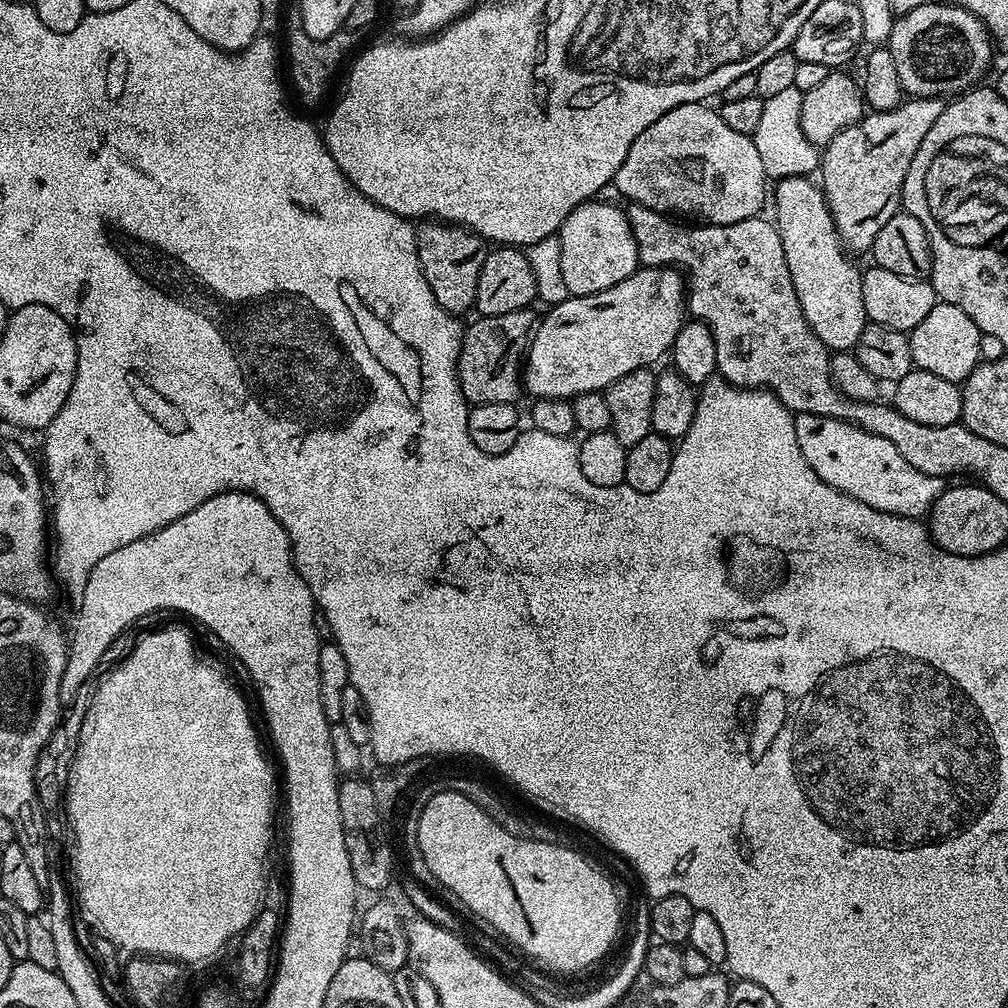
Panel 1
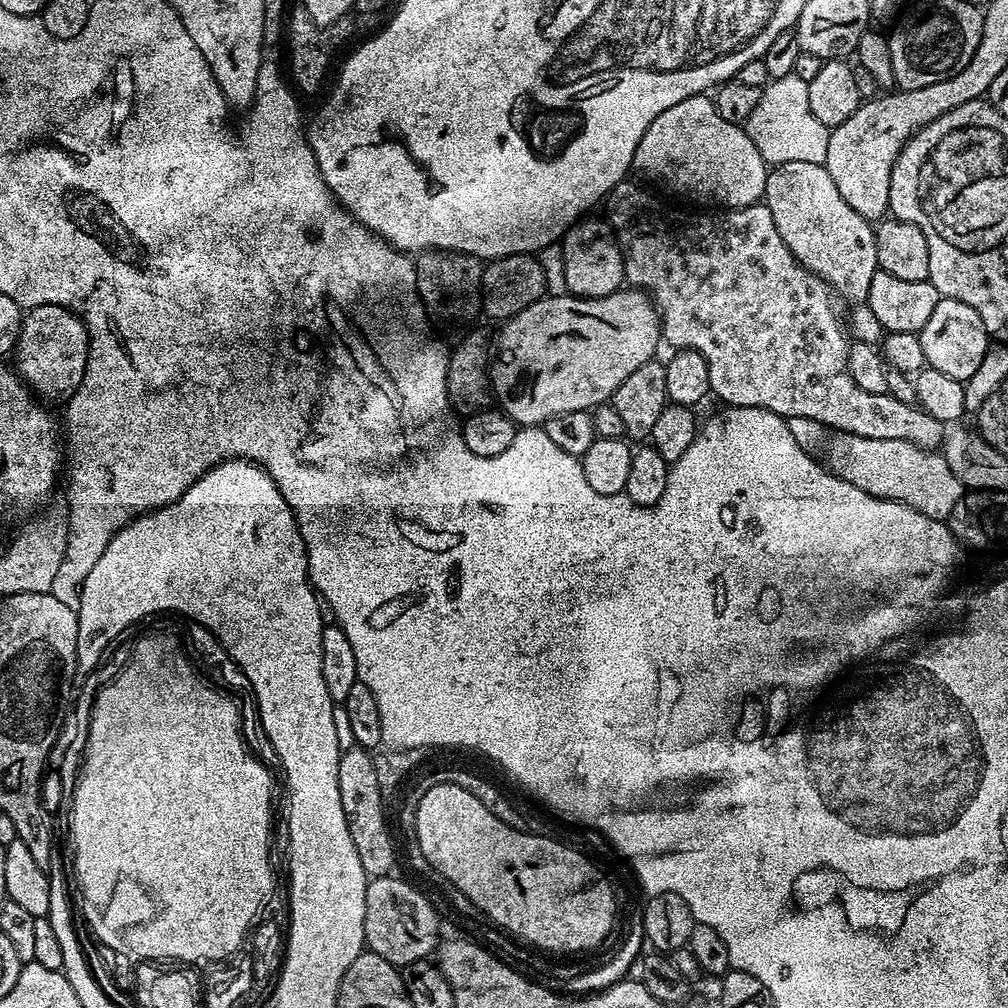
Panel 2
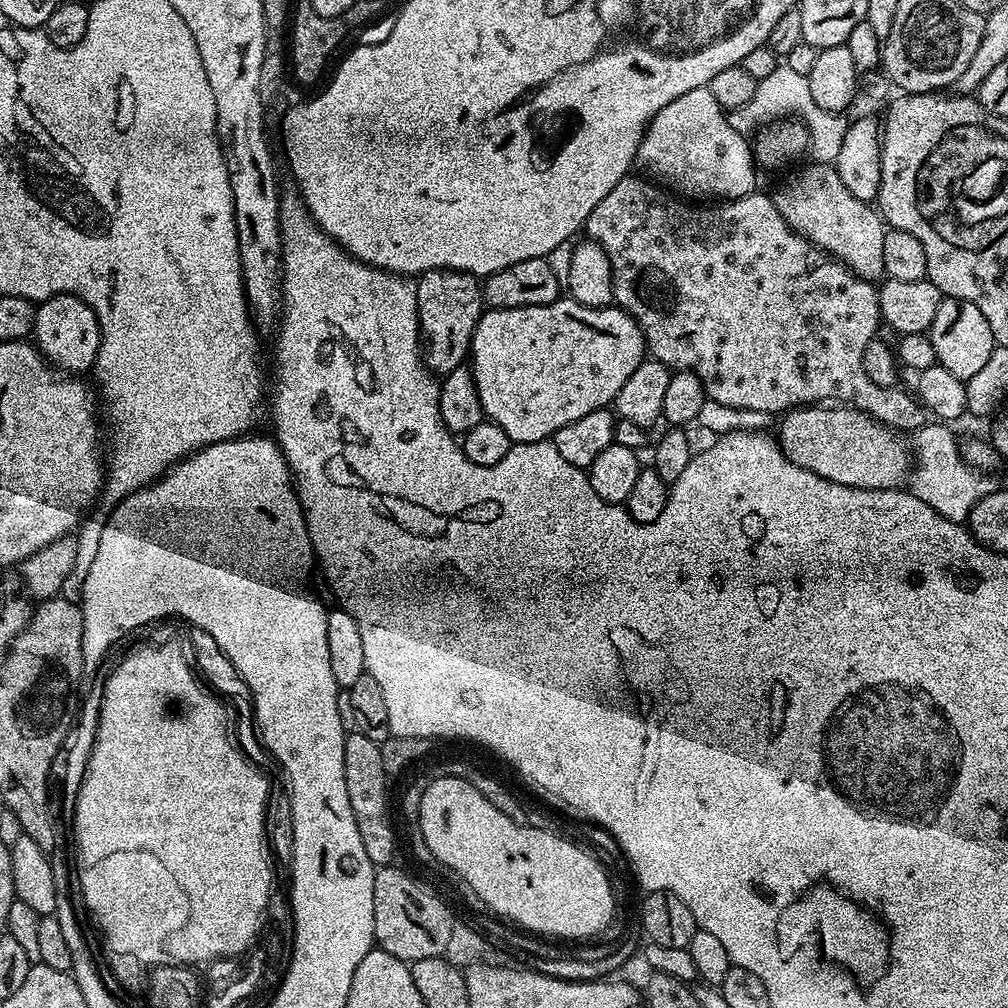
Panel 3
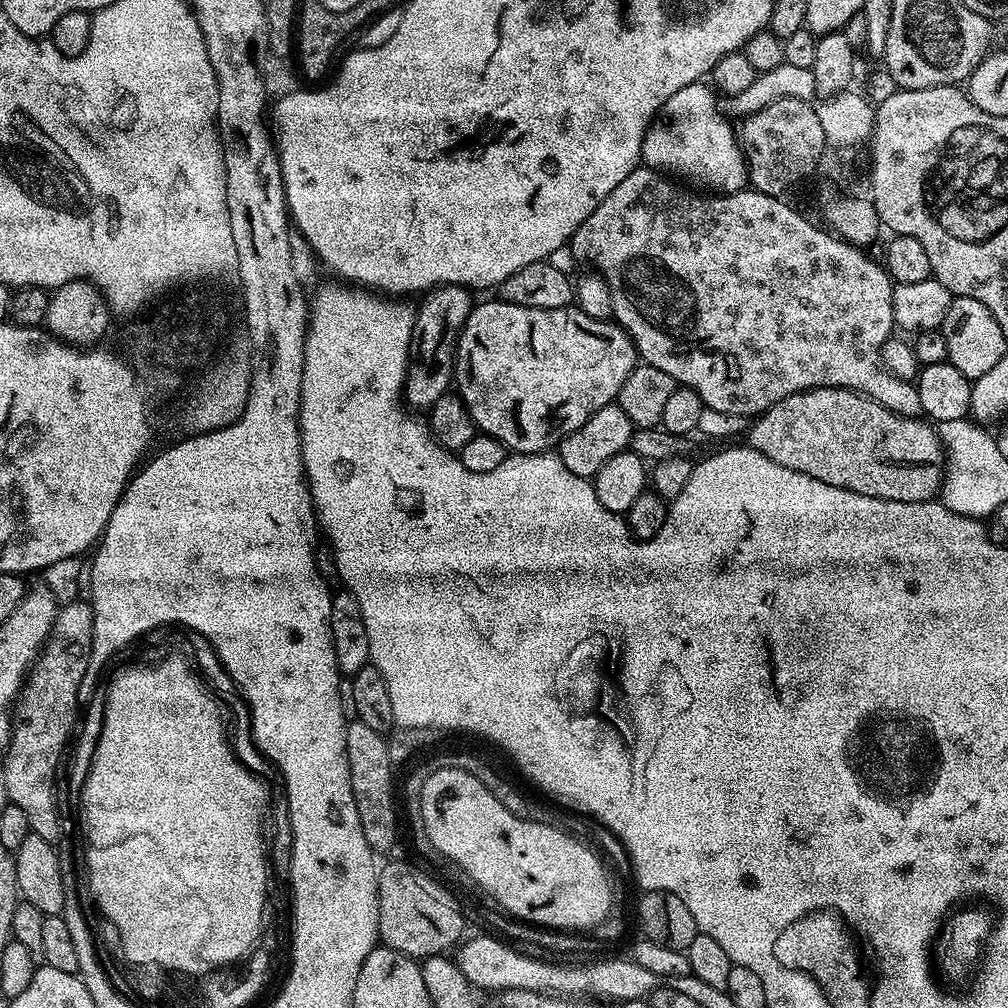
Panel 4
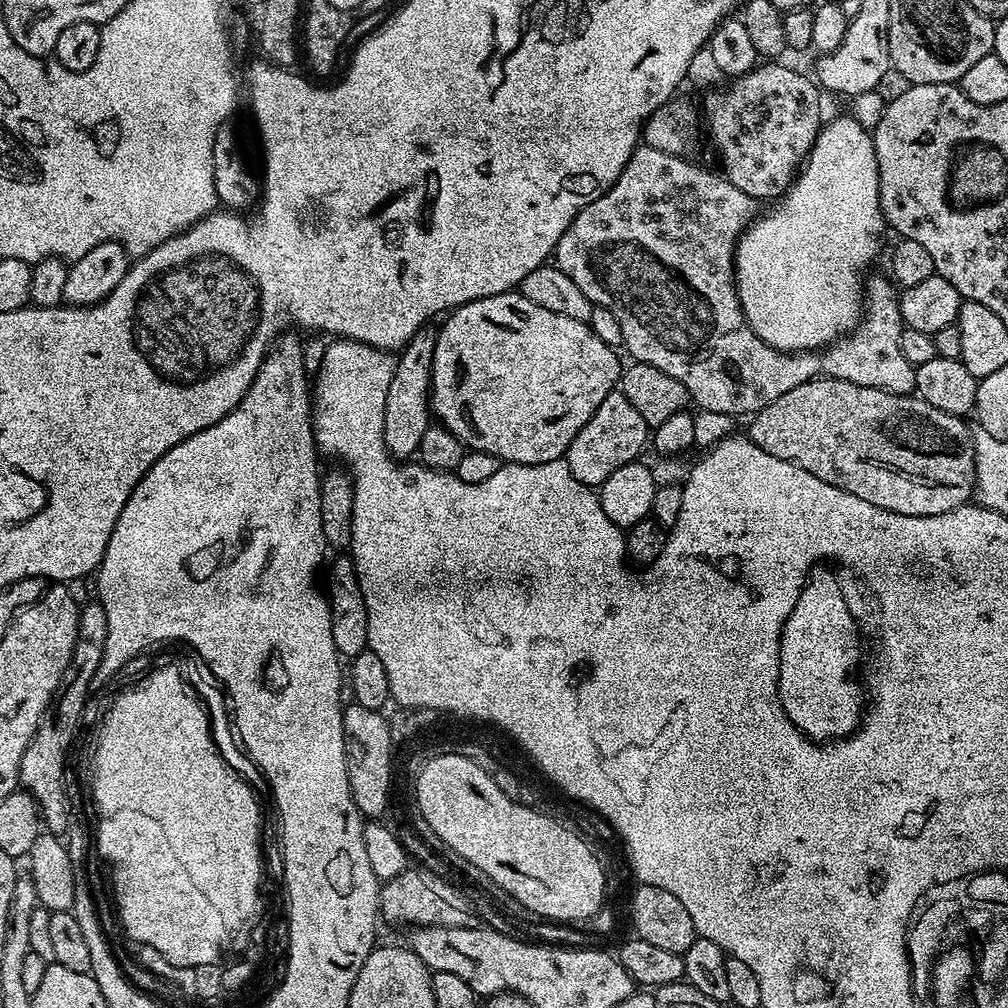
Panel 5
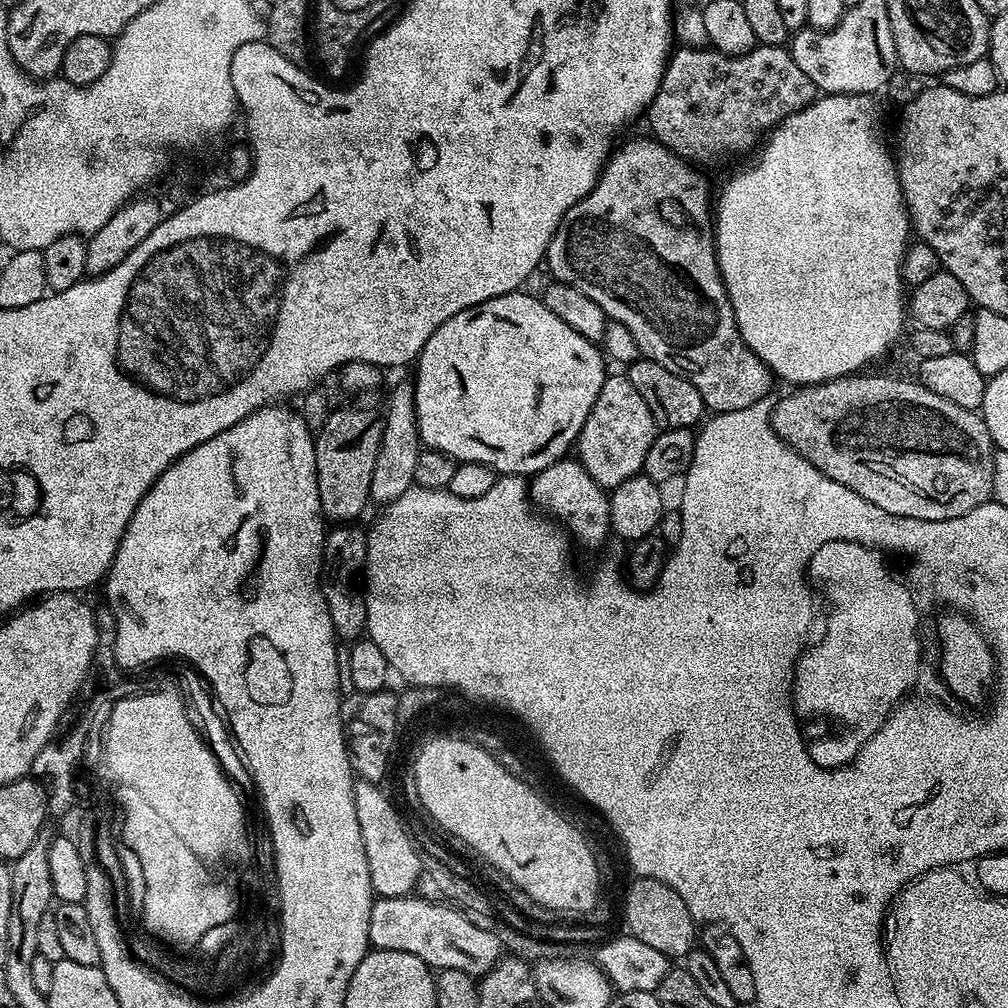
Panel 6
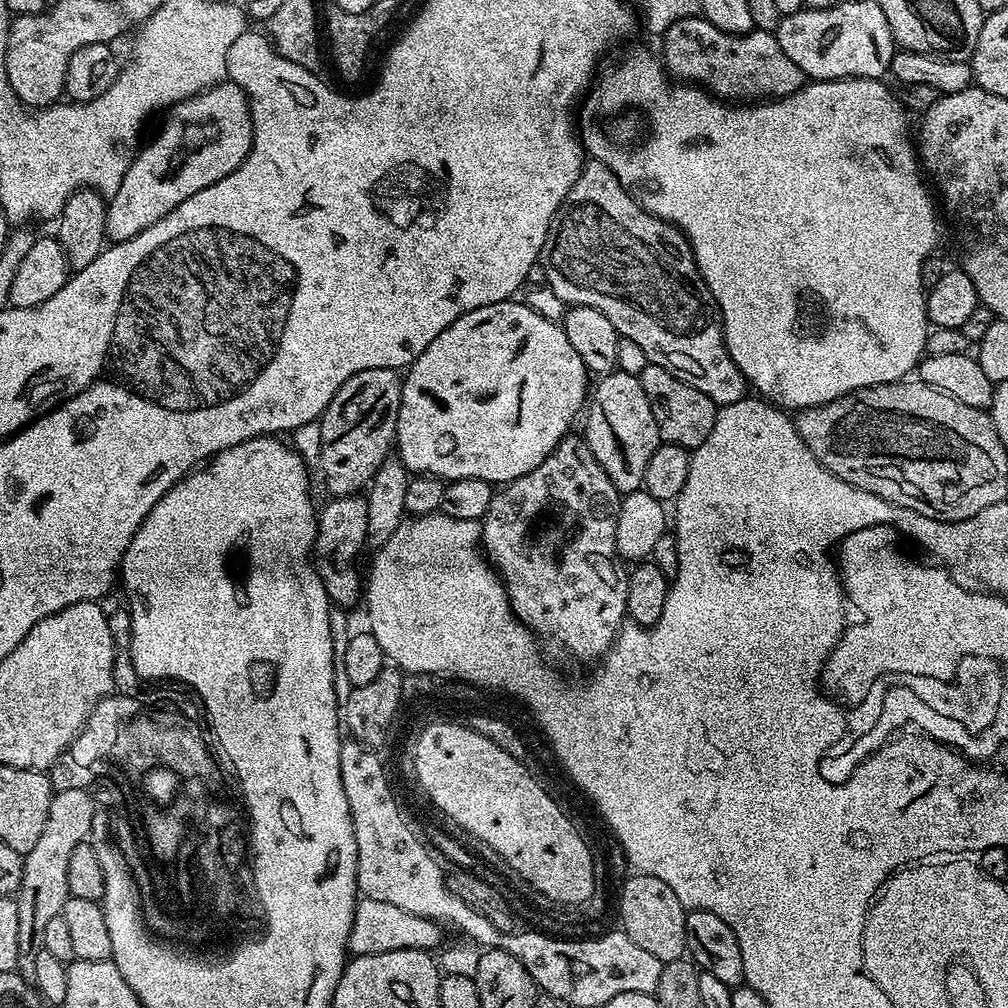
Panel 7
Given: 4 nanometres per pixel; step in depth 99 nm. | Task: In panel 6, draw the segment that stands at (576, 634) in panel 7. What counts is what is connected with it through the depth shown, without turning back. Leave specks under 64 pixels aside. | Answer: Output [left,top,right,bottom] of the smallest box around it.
[530,458,612,548]

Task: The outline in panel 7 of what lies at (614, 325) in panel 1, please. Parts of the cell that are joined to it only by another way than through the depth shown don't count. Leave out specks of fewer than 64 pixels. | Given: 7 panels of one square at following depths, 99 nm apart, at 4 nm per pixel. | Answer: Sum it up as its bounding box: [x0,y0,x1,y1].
[394,299,590,486]

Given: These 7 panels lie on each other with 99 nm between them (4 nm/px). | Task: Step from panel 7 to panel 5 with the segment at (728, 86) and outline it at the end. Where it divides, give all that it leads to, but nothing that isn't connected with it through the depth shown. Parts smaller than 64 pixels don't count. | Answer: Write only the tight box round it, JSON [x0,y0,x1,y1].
[704,62,822,202]

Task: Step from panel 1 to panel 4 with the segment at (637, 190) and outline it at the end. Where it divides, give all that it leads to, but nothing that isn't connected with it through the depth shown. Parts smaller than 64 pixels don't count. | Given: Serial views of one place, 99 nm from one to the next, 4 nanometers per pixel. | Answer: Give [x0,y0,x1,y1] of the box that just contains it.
[641,83,748,194]

